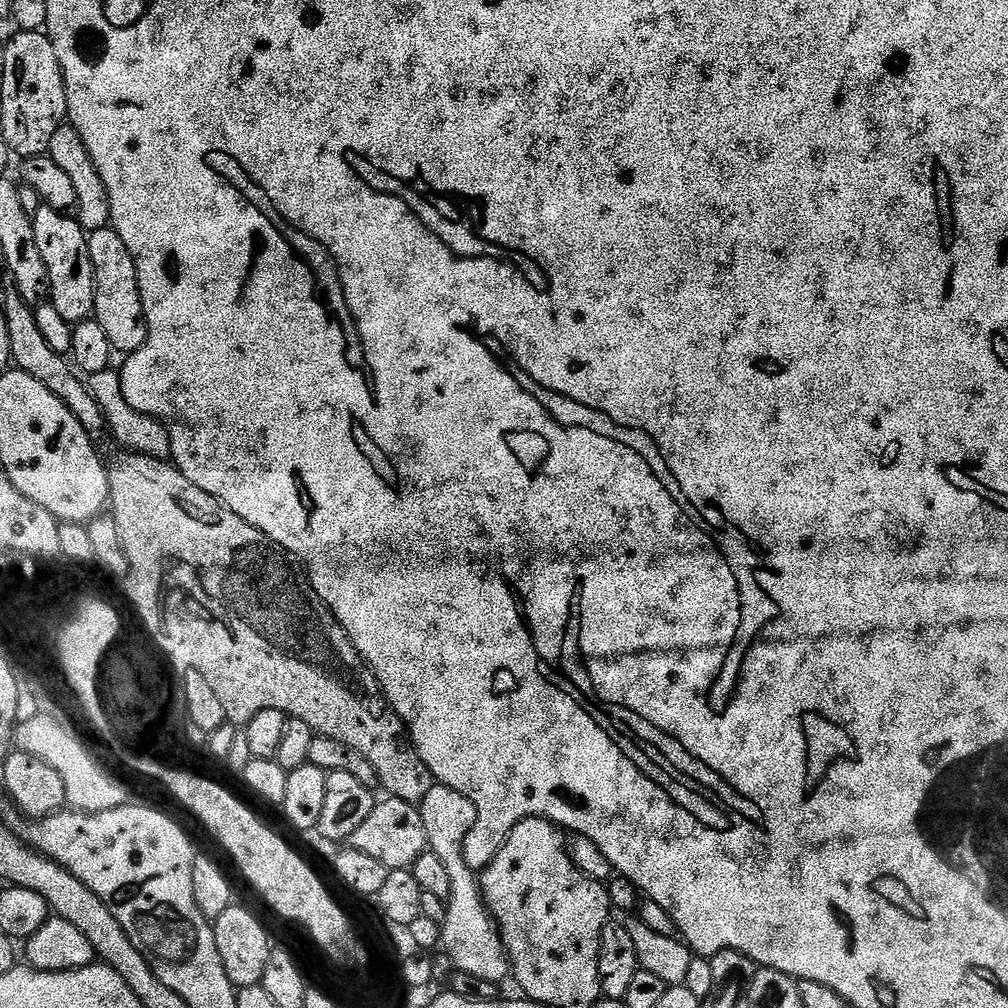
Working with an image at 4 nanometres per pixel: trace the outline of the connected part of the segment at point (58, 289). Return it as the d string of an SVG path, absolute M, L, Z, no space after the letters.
M47 206L40 207L38 214L32 217L32 225L34 238L38 241L38 250L42 254L42 262L46 262L50 302L62 313L66 322L74 326L81 324L96 310L96 279L94 266L90 262L88 233L76 221L75 215Z

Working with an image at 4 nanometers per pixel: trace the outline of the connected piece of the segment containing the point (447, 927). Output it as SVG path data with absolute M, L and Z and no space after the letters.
M433 783L430 794L422 798L418 805L422 814L422 822L426 825L426 838L431 852L438 854L442 862L446 862L446 870L450 870L450 894L446 901L448 913L442 916L442 948L450 954L456 972L474 974L478 978L486 978L497 982L509 979L510 963L508 953L504 951L504 943L500 940L500 930L480 895L478 876L468 867L462 855L459 843L448 840L448 808L472 808L470 798L458 794L458 790L450 790L450 786Z

